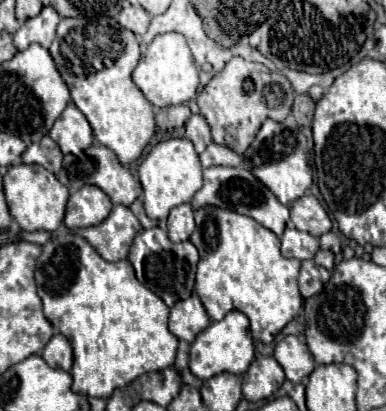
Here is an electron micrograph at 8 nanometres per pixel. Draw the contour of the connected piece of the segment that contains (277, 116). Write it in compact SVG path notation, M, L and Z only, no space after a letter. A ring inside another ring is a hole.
M234 56L198 94L198 108L206 118L216 144L244 154L266 118L282 122L290 114L294 96L296 94L286 76L268 70L264 64Z

